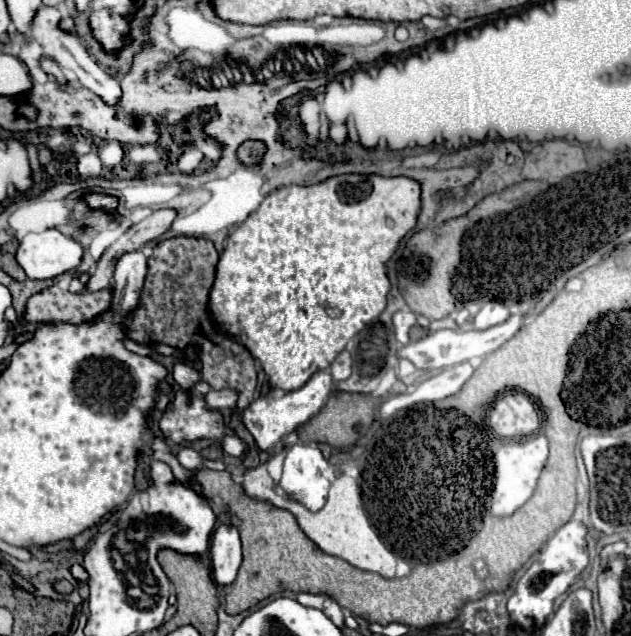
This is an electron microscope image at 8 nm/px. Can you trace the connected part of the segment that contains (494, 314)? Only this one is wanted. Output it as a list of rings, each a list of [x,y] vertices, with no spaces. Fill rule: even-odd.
[[[490,301],[488,305],[484,305],[478,315],[474,317],[474,329],[486,329],[486,327],[494,327],[498,323],[504,323],[508,319],[508,307],[502,303],[494,303]]]

